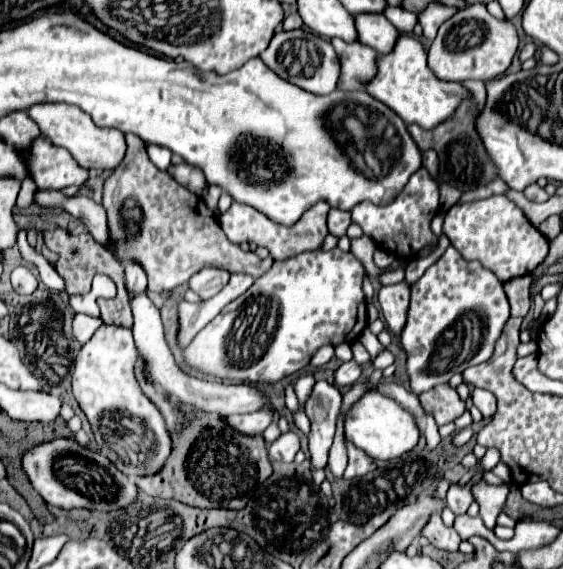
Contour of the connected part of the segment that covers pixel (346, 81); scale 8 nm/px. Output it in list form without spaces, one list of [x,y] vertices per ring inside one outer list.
[[[333,38],[331,44],[341,60],[341,76],[337,88],[343,92],[365,90],[365,86],[377,76],[377,52],[361,42],[347,44],[339,38]]]

